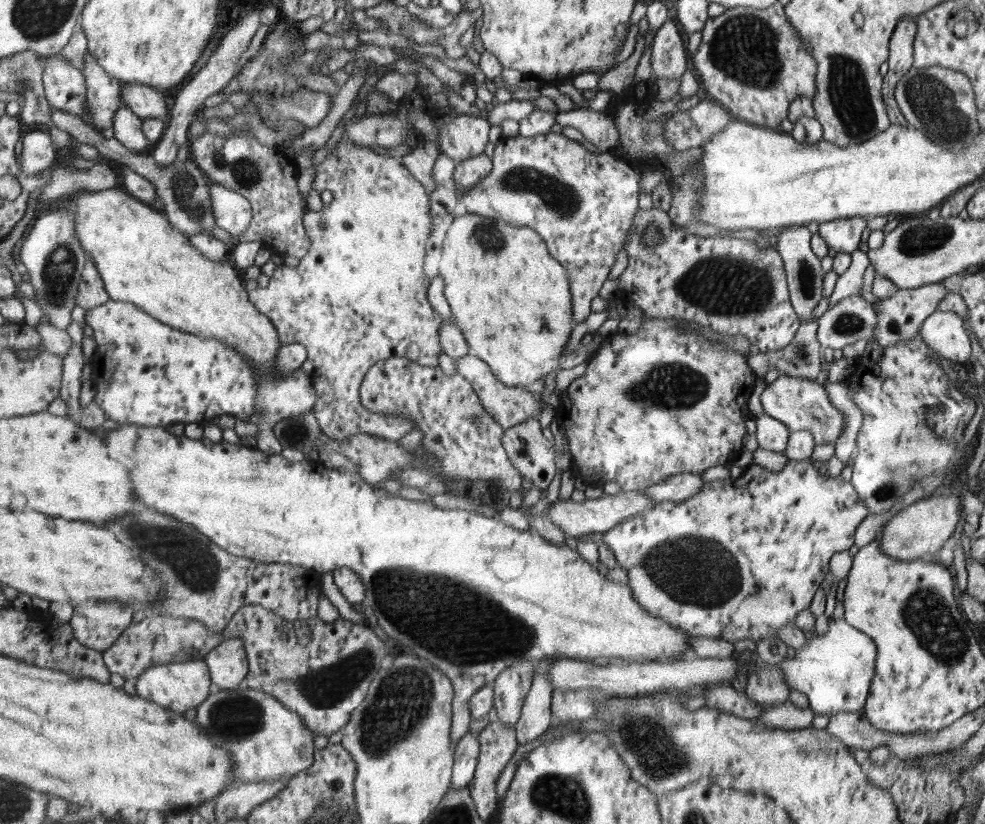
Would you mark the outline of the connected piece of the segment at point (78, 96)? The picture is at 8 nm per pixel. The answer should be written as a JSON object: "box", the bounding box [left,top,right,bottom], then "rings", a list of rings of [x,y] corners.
{"box":[43,53,86,120],"rings":[[[61,53],[46,59],[43,84],[52,109],[60,109],[85,120],[86,80],[81,70],[74,67]]]}

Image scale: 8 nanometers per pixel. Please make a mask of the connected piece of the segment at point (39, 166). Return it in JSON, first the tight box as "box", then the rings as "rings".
{"box":[20,132,58,176],"rings":[[[25,132],[22,138],[22,152],[20,152],[20,166],[22,172],[34,176],[46,168],[54,166],[54,160],[58,152],[50,138],[45,132]]]}

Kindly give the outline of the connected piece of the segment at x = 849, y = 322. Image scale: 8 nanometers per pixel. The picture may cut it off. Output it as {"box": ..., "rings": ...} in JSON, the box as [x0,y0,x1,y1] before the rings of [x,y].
{"box":[817,296,876,348],"rings":[[[850,296],[830,307],[817,319],[817,339],[822,348],[844,348],[858,340],[874,341],[876,310],[860,296]]]}

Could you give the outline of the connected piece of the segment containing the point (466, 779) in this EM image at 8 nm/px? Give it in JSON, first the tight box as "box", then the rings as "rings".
{"box":[452,732,480,790],"rings":[[[470,732],[457,743],[456,762],[454,774],[452,774],[454,790],[462,790],[462,788],[471,786],[475,770],[479,766],[480,752],[478,736],[474,736]]]}

